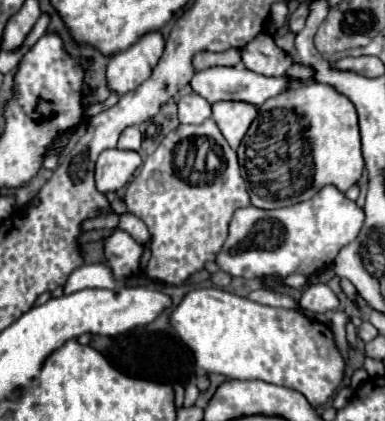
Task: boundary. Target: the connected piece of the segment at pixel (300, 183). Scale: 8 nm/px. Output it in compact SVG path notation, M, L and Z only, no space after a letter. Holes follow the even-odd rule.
M291 85L259 107L239 149L239 163L251 203L261 209L277 209L307 201L323 185L337 185L337 189L345 193L359 181L365 165L361 157L357 111L349 97L331 85ZM319 145L335 145L335 149L319 149Z

